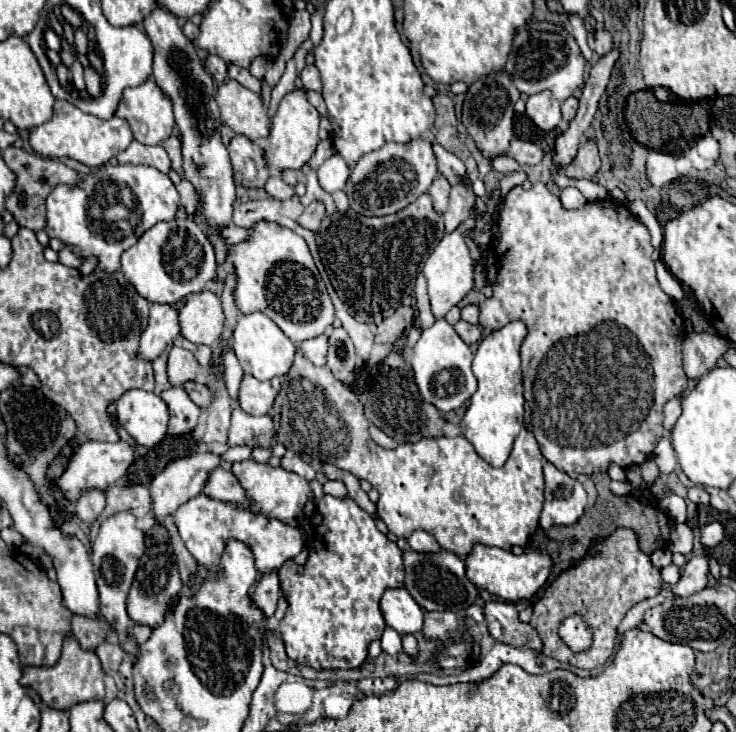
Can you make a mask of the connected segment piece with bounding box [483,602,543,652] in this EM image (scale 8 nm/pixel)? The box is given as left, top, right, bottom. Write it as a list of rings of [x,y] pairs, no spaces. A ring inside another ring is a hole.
[[[487,602],[483,606],[485,620],[489,626],[489,634],[503,644],[521,648],[527,646],[535,652],[541,652],[543,644],[539,640],[539,634],[519,620],[519,608],[517,604],[501,604],[501,602]]]

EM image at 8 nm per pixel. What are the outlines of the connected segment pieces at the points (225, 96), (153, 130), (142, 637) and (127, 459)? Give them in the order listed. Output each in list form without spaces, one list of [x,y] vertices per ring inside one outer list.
[[[227,80],[219,86],[215,100],[221,110],[221,122],[235,134],[243,134],[253,142],[269,136],[269,116],[255,92],[235,80]]]
[[[151,78],[141,86],[123,92],[115,116],[125,118],[133,130],[133,138],[147,146],[161,144],[171,136],[175,126],[171,100]]]
[[[135,624],[135,626],[129,630],[129,636],[131,636],[137,644],[143,644],[143,642],[151,636],[151,628],[149,628],[149,626],[139,626],[139,624]]]
[[[119,428],[119,442],[117,444],[109,444],[109,442],[85,442],[85,444],[81,444],[71,458],[69,468],[59,478],[59,488],[63,490],[67,500],[71,500],[71,502],[75,502],[79,498],[79,494],[87,488],[105,490],[107,484],[119,480],[127,472],[127,468],[135,460],[135,448],[137,448],[137,442],[121,428]]]

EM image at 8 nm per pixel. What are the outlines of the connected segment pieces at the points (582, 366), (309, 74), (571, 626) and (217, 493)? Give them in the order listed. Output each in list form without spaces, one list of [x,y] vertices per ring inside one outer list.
[[[535,182],[535,186],[517,186],[507,194],[500,216],[500,233],[496,242],[491,242],[485,272],[487,282],[493,288],[493,296],[479,304],[479,324],[487,330],[499,330],[509,322],[521,320],[527,326],[527,336],[521,344],[521,372],[523,372],[523,388],[525,400],[531,408],[531,426],[533,434],[541,446],[543,456],[567,474],[595,474],[605,472],[611,462],[621,468],[641,464],[651,458],[655,444],[663,436],[663,406],[667,400],[683,394],[687,390],[687,376],[682,368],[681,340],[679,338],[679,314],[675,302],[661,290],[655,276],[655,262],[651,258],[653,246],[649,238],[649,230],[633,218],[633,214],[625,206],[615,206],[613,200],[587,202],[583,208],[567,210],[559,204],[559,196],[555,196],[547,184]]]
[[[305,66],[301,72],[301,80],[303,80],[305,90],[321,92],[321,78],[319,78],[319,70],[315,66]]]
[[[571,616],[565,622],[561,622],[559,634],[561,634],[563,642],[575,652],[587,650],[591,646],[591,638],[593,638],[591,630],[587,628],[587,624],[583,622],[581,616]]]
[[[217,468],[209,476],[209,482],[203,488],[203,492],[211,498],[217,498],[223,502],[233,502],[233,504],[245,504],[247,500],[251,500],[247,496],[247,492],[243,492],[243,486],[239,484],[239,480],[235,480],[235,474],[227,468]]]

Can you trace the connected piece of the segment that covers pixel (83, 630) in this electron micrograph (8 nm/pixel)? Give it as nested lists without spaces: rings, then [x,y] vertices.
[[[73,614],[73,618],[71,618],[71,634],[79,640],[81,648],[95,650],[101,642],[107,640],[107,636],[111,634],[111,626],[101,616],[91,618],[91,616]]]

